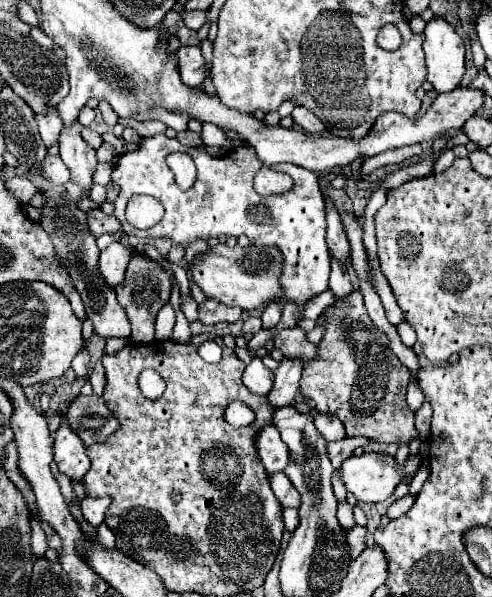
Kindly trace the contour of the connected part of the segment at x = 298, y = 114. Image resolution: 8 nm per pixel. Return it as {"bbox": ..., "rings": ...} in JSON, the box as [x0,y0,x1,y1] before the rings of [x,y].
{"bbox":[291,105,325,133],"rings":[[[297,105],[297,107],[293,109],[291,117],[293,117],[293,121],[295,121],[299,127],[303,127],[307,133],[321,133],[321,131],[325,131],[325,125],[323,125],[323,123],[319,121],[319,117],[317,117],[315,113],[311,113],[307,107]]]}

